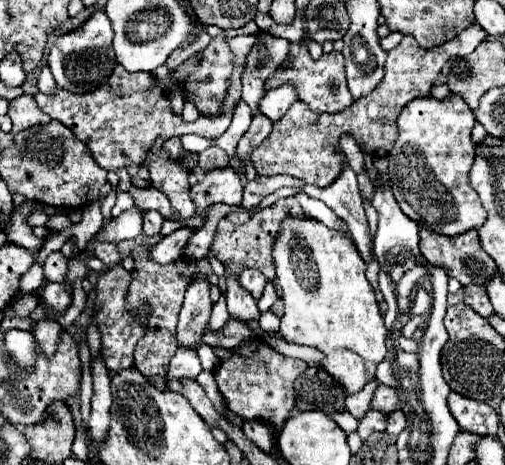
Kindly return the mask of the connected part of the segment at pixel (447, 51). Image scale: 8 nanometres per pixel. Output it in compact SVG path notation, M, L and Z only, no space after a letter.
M472 24L469 28L463 30L461 34L457 34L457 38L433 48L433 50L425 50L425 48L419 48L419 44L415 42L413 36L403 36L401 44L393 50L387 52L387 62L385 62L385 78L381 80L381 84L365 98L353 102L347 110L339 112L339 114L315 114L309 107L298 100L295 102L285 116L273 124L273 130L271 134L267 136L265 142L261 142L261 146L251 154L251 162L253 162L253 168L259 176L275 176L275 174L287 174L287 176L293 176L293 178L299 178L303 180L305 184L313 184L313 186L319 186L319 188L325 188L329 186L329 182L333 182L333 178L337 178L337 174L341 174L341 166L347 164L343 162L345 156L341 158L341 146L339 146L339 140L343 134L349 134L353 136L357 142L359 142L359 148L369 154L369 156L387 156L389 150L393 148L395 140L397 140L397 116L399 112L405 108L405 104L409 104L411 100L415 98L425 98L425 96L431 96L431 86L435 84L435 78L437 74L441 72L443 64L455 56L467 56L471 54L477 44L481 40L485 40L487 32L483 32L483 29L477 24Z

